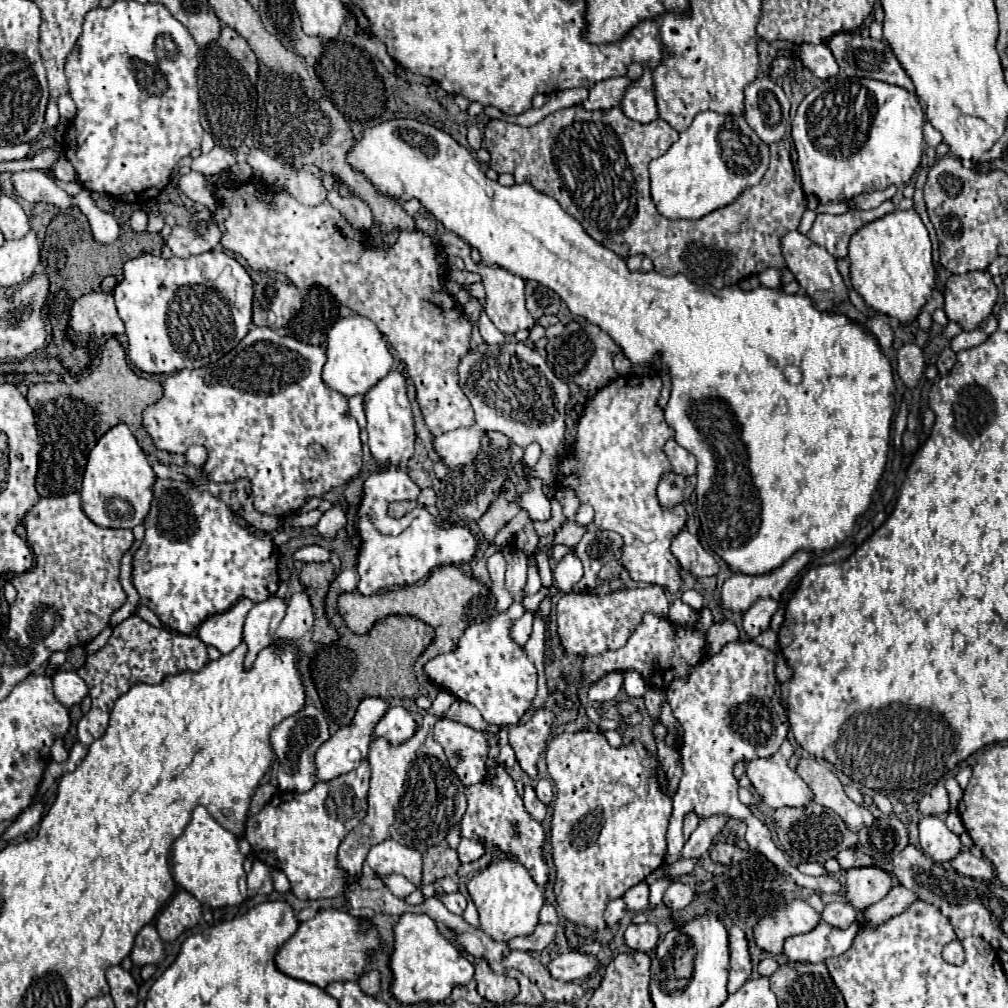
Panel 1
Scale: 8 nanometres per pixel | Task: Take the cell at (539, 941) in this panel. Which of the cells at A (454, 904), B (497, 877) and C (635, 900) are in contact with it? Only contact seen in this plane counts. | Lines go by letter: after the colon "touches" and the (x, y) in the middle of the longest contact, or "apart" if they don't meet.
A: apart
B: touches (524, 935)
C: apart

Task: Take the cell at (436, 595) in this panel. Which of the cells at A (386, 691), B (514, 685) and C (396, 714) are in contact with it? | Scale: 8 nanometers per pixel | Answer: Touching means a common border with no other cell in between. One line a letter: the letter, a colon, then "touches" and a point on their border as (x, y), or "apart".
A: touches (384, 618)
B: touches (451, 651)
C: apart

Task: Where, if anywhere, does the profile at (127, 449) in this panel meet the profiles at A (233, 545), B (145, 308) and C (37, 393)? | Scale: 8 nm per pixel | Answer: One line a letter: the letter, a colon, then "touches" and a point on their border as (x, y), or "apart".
A: touches (151, 500)
B: apart
C: touches (101, 438)

